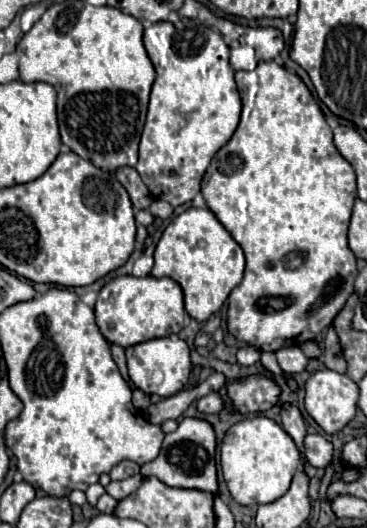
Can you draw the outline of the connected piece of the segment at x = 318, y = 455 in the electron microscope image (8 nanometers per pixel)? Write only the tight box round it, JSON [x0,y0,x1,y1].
[304,434,334,468]

